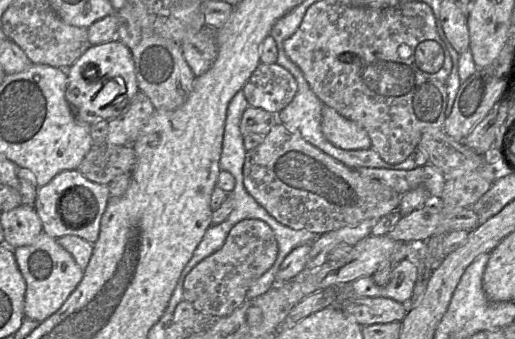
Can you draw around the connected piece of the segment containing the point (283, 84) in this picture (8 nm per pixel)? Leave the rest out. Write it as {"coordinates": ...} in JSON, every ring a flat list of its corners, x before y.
{"coordinates":[[260,63,243,87,249,106,277,114,295,97,298,85,292,74,276,63]]}

